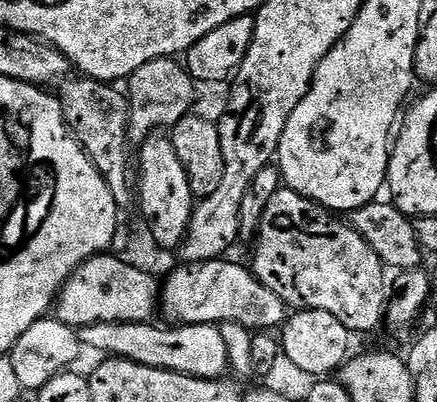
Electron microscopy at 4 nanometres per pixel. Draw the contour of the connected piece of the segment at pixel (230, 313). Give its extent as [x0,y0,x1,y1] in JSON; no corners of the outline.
[160,259,288,331]

